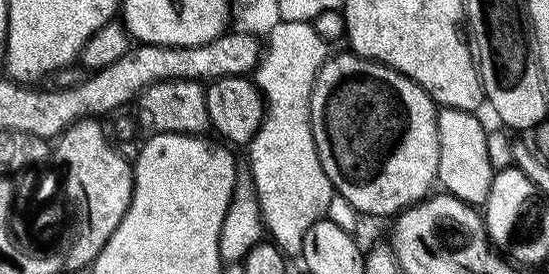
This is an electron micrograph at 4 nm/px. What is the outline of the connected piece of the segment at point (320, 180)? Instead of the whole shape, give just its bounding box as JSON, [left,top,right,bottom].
[246,21,336,258]

